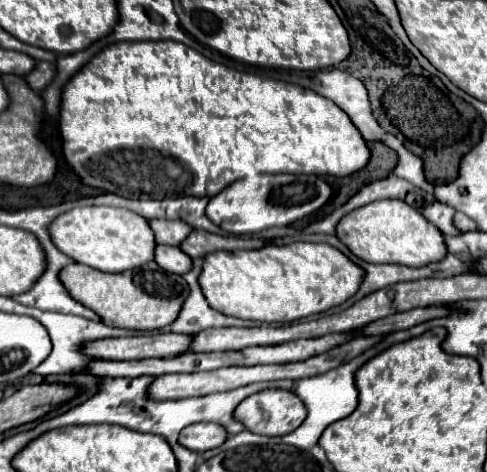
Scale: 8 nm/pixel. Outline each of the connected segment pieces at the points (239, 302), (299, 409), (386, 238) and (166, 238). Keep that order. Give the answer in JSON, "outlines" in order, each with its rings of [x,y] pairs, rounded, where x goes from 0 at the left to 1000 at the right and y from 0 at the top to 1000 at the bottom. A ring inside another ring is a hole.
{"outlines":[[[[602,513],[589,521],[548,521],[532,530],[487,530],[487,534],[437,534],[421,542],[417,576],[409,585],[413,614],[425,640],[470,669],[528,682],[602,682],[639,665],[667,661],[684,648],[717,636],[745,597],[745,568],[721,555],[700,530],[676,517]]],[[[540,826],[503,843],[483,886],[503,898],[520,919],[540,924],[585,924],[614,907],[626,890],[622,852],[593,826]]],[[[774,424],[704,458],[692,475],[696,508],[749,555],[811,555],[832,564],[877,564],[918,542],[914,500],[860,445],[828,424]]],[[[310,466],[306,475],[318,492],[318,513],[347,521],[368,521],[396,487],[388,475],[372,466]]]]}

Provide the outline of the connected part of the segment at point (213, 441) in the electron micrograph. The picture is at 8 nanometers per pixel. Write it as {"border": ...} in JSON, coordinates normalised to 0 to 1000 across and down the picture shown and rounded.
{"border":[[[409,894],[409,898],[392,898],[376,907],[368,936],[392,949],[396,958],[421,958],[421,953],[450,949],[466,932],[466,924],[470,919],[458,903],[437,894]]]}

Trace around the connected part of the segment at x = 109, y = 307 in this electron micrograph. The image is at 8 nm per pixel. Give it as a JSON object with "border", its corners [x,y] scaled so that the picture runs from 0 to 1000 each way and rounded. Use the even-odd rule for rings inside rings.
{"border":[[[150,555],[125,572],[121,589],[142,623],[170,648],[199,661],[220,691],[265,699],[326,699],[347,691],[363,678],[388,619],[376,585],[326,568],[318,555],[236,581]]]}

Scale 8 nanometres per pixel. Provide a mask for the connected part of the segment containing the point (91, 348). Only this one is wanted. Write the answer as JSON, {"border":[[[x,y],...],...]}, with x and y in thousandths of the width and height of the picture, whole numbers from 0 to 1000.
{"border":[[[318,708],[269,716],[211,716],[183,725],[175,750],[203,763],[290,763],[355,758],[392,746],[392,708]]]}

